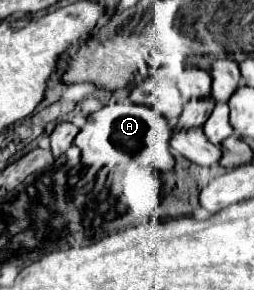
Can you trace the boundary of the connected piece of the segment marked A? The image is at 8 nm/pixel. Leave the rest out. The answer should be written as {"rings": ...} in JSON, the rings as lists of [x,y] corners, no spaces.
{"rings":[[[136,103],[104,105],[96,113],[88,115],[86,125],[74,139],[74,143],[82,149],[82,163],[88,167],[152,163],[158,171],[168,171],[174,165],[174,159],[168,151],[168,141],[170,141],[170,127],[166,119],[152,107]]]}

